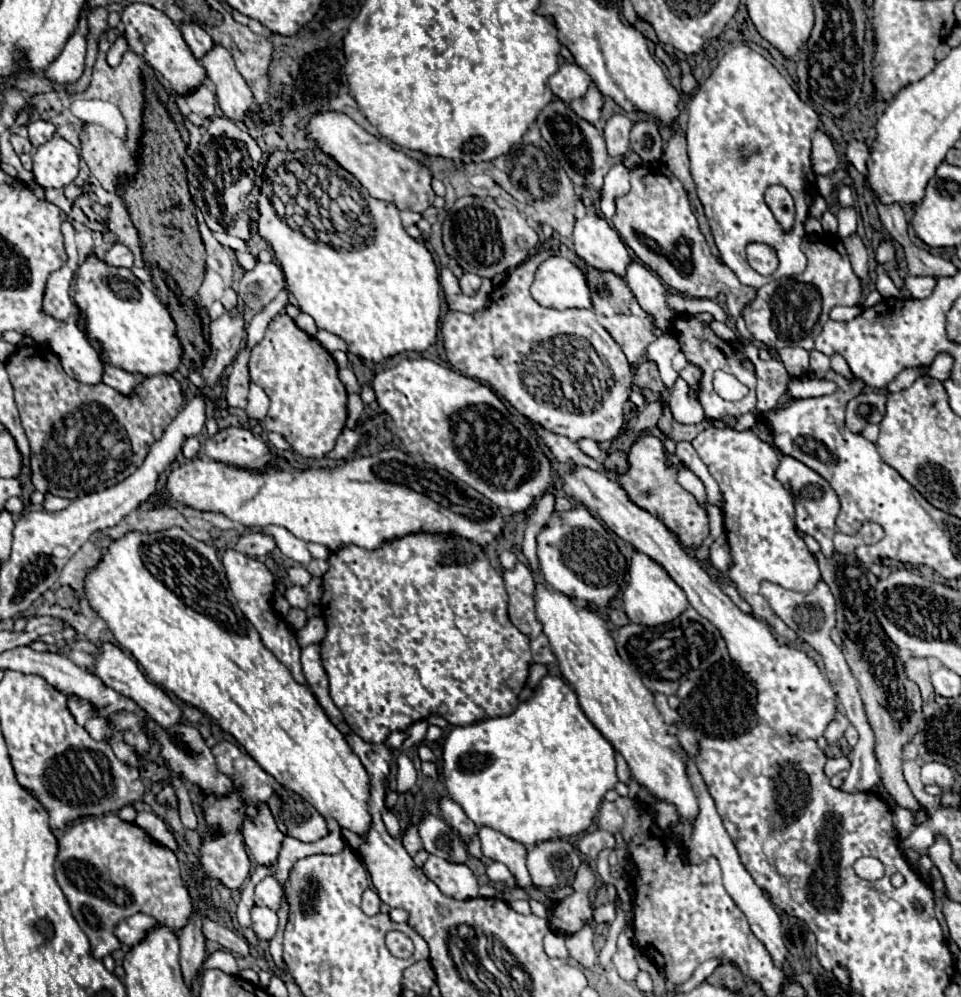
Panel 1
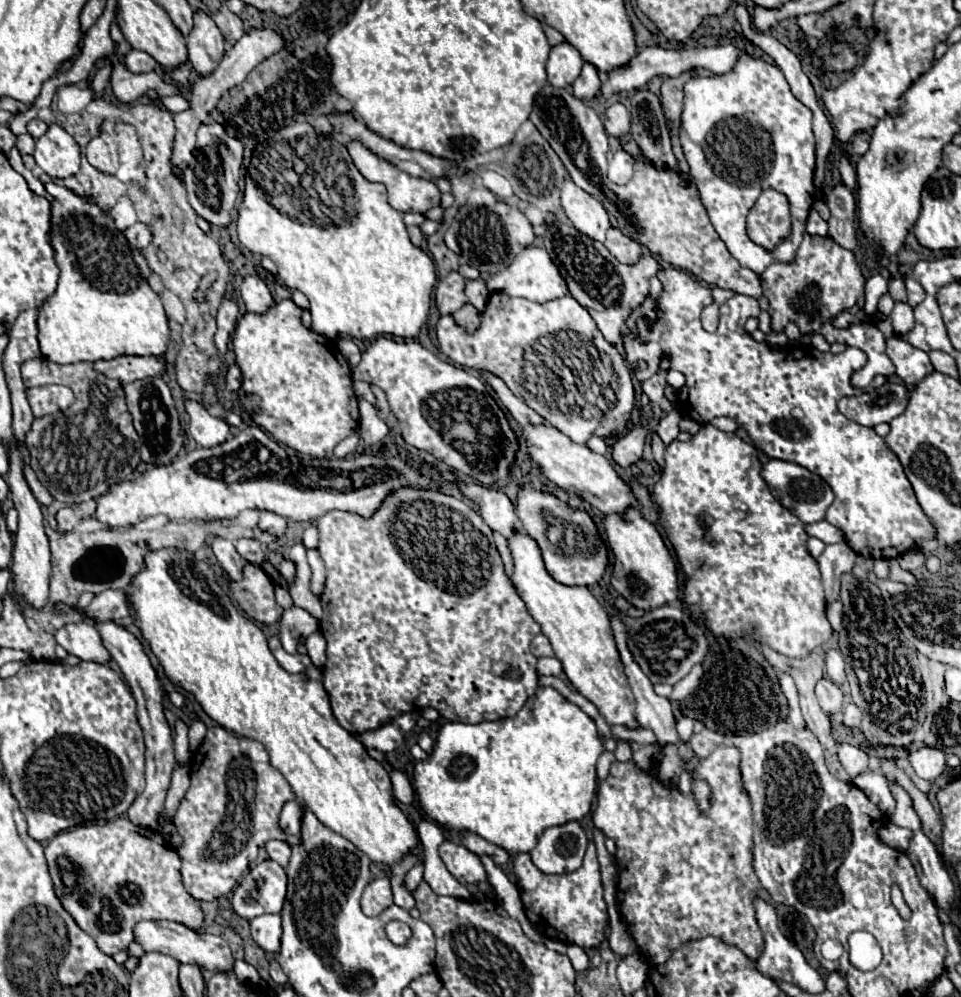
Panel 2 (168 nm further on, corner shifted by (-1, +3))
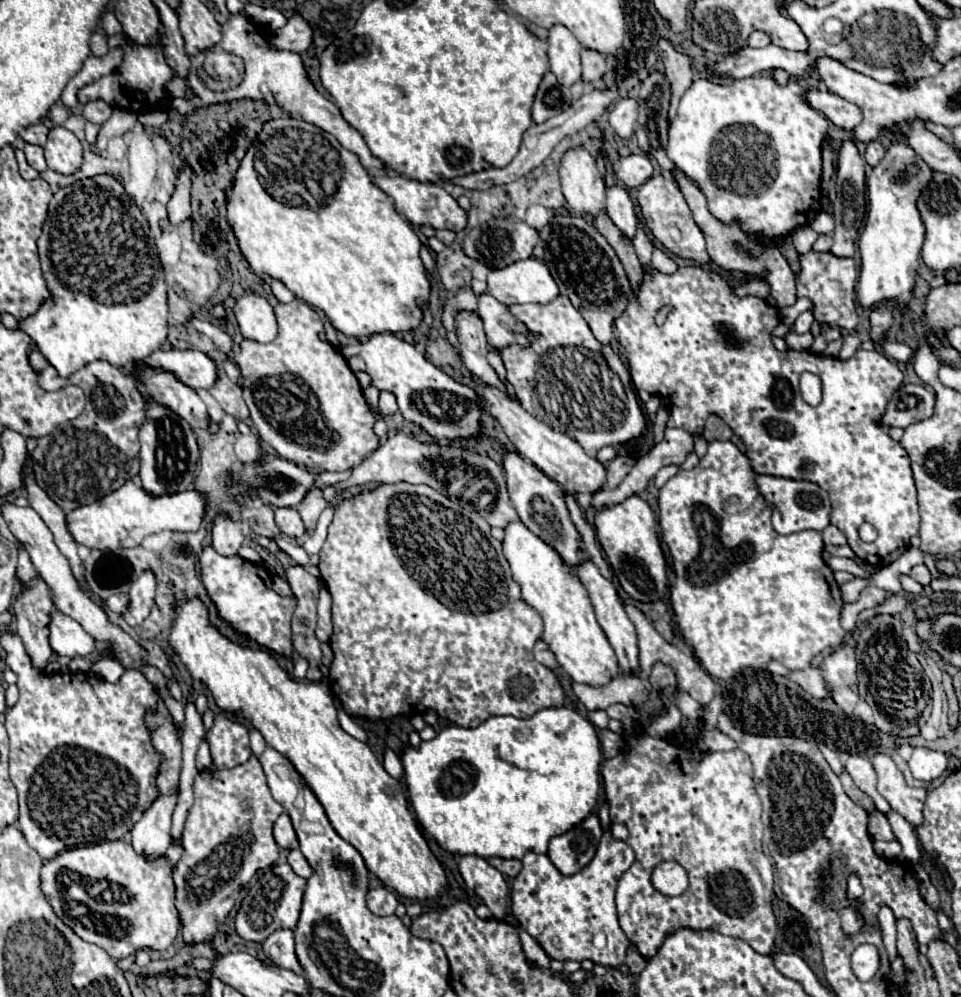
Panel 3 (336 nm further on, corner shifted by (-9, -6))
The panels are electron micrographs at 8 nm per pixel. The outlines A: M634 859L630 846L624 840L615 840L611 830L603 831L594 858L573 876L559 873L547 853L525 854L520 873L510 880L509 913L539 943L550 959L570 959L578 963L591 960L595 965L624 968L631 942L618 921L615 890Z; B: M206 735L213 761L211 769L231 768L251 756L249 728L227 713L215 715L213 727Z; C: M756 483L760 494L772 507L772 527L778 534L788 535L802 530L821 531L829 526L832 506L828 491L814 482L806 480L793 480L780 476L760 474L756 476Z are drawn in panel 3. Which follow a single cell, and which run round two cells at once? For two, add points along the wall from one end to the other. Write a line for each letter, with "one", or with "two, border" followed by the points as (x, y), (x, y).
A: one
B: one
C: one

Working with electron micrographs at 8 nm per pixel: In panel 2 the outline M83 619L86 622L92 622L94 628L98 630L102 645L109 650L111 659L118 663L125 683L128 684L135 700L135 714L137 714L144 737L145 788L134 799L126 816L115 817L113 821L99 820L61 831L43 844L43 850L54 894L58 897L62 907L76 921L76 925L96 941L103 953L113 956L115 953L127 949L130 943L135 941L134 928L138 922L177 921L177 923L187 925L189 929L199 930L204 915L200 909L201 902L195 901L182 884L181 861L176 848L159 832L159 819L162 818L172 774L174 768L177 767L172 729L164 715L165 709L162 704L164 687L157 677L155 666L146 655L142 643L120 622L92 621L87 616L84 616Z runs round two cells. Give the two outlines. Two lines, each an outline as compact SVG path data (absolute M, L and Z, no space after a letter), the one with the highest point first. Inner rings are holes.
M83 617L86 622L92 622L94 628L98 630L102 645L109 650L111 659L118 663L120 671L124 676L125 683L128 684L130 693L135 700L135 714L137 714L138 723L142 728L145 746L145 788L134 799L134 802L127 810L126 817L133 822L133 825L139 825L146 829L159 831L159 819L162 818L164 804L170 788L174 768L177 767L175 757L174 741L172 729L166 720L163 706L163 691L155 666L150 662L146 655L142 643L128 629L125 629L120 622L114 621L96 621L89 617Z
M121 816L113 821L99 820L61 831L43 844L43 850L54 894L76 925L90 935L106 955L113 956L127 949L135 941L134 928L141 921L177 921L193 930L202 926L201 902L186 891L176 848L159 831L133 825L126 816Z

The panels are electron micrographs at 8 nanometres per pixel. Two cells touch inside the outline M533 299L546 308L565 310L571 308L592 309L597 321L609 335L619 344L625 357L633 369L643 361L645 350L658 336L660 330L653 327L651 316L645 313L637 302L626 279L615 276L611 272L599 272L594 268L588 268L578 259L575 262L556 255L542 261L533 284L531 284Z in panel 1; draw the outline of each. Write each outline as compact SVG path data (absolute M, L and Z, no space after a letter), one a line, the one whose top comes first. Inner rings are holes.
M558 254L542 261L530 291L533 299L546 308L593 309L586 271Z
M578 258L575 263L586 271L593 302L592 310L596 314L597 321L619 344L629 365L632 365L634 369L638 363L643 361L645 350L649 347L649 344L652 344L660 336L660 330L653 327L651 316L639 306L637 298L626 284L626 279L621 279L620 276L615 276L611 272L599 272L597 269L588 268Z

